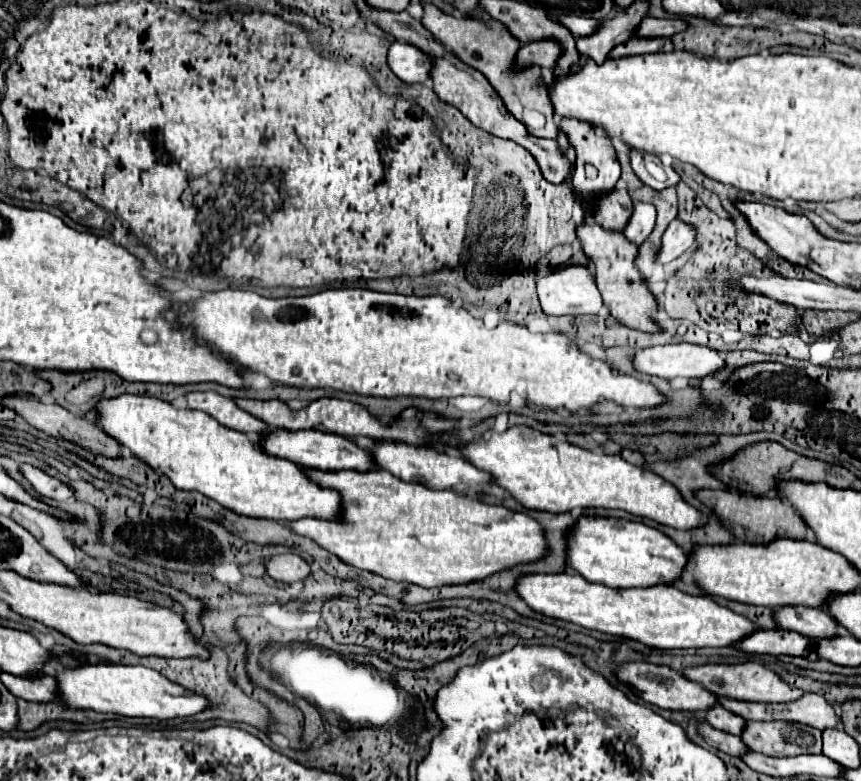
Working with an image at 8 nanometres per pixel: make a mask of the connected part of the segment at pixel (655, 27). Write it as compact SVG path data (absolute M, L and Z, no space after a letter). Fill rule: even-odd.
M645 17L643 23L639 23L639 27L635 29L635 35L643 35L643 37L671 37L679 31L683 31L687 25L679 19L653 19L653 17Z

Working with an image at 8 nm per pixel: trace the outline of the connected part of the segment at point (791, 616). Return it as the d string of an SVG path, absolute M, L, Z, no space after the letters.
M781 607L775 613L777 623L787 631L797 631L813 641L839 637L839 625L827 609L813 607Z

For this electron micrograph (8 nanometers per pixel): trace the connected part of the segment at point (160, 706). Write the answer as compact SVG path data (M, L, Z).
M85 665L67 669L57 675L61 699L73 709L91 709L97 713L115 713L123 717L149 717L149 719L183 719L205 711L211 703L203 695L169 683L165 675L149 667L129 665Z

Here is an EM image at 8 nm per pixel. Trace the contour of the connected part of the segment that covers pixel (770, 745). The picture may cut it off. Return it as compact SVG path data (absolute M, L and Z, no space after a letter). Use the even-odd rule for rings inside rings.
M745 721L741 739L749 749L771 757L821 753L821 731L801 723Z

